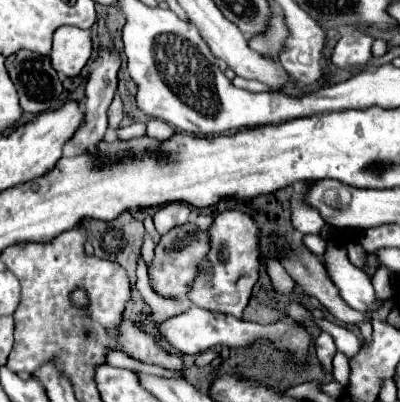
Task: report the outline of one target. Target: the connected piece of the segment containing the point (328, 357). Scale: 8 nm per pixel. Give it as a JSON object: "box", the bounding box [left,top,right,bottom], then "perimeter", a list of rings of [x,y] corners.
{"box":[314,332,336,374],"perimeter":[[[322,332],[316,342],[314,342],[314,348],[316,348],[316,356],[322,364],[322,370],[326,374],[332,372],[332,358],[336,354],[336,344],[334,344],[334,338],[328,334],[328,332]]]}

